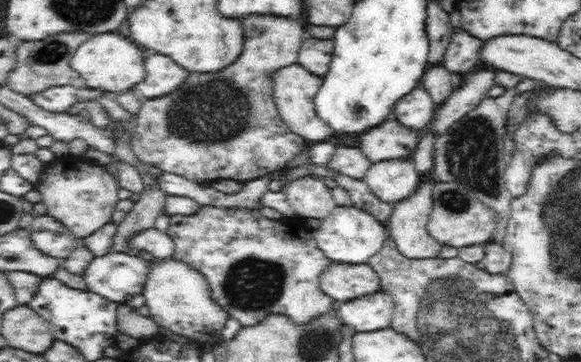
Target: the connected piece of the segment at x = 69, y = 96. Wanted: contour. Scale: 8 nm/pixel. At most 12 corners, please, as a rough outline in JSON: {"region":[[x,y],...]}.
{"region":[[57,85],[30,99],[53,113],[105,93],[87,86]]}

